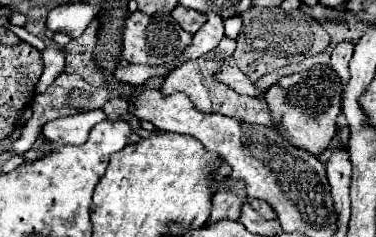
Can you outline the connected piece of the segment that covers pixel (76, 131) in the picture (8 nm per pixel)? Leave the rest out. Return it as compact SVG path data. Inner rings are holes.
M101 109L85 111L81 115L71 117L59 117L43 127L43 139L49 141L55 149L63 145L81 145L87 141L89 131L105 119L105 113Z

